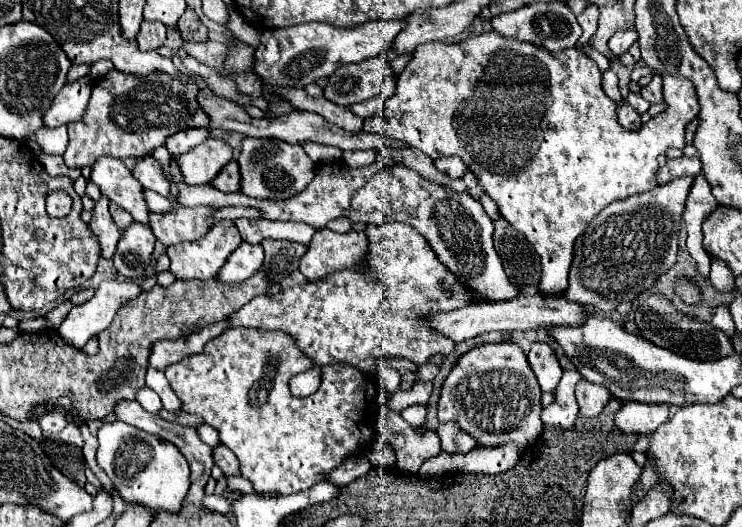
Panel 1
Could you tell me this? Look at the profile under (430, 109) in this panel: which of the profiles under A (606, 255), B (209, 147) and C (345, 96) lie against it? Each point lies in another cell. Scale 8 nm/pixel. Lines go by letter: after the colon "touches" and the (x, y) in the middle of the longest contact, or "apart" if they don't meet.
A: touches (590, 222)
B: apart
C: touches (395, 90)

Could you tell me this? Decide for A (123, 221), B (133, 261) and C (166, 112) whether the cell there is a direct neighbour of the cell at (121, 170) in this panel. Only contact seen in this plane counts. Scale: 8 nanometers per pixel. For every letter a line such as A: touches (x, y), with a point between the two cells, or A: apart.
A: touches (124, 209)
B: touches (140, 223)
C: touches (107, 156)

